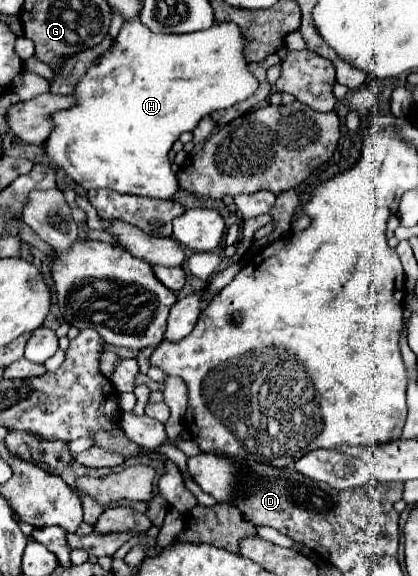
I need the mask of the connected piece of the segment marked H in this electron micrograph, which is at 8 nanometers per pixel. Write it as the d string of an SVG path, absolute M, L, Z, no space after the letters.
M140 16L126 20L106 54L98 56L76 82L72 94L76 106L52 114L54 126L44 142L48 162L84 190L110 188L122 194L172 198L178 180L170 170L168 152L178 136L194 130L204 116L246 100L258 88L246 68L242 48L244 36L232 22L192 34L156 34L140 22Z

